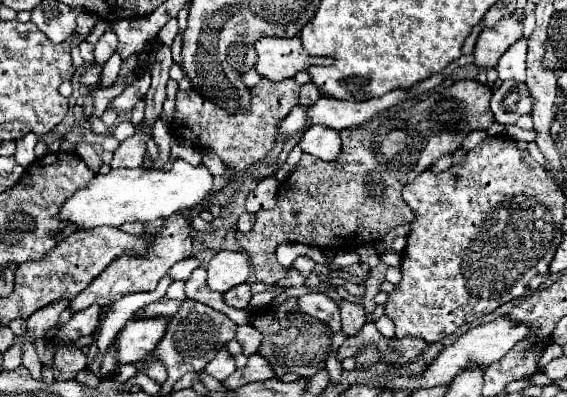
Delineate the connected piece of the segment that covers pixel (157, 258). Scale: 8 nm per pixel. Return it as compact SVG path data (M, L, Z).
M173 214L173 218L167 218L167 224L157 232L161 234L161 238L157 240L157 246L153 246L153 254L149 254L149 258L117 258L117 262L111 262L89 286L87 290L79 292L73 302L69 304L71 312L79 312L85 310L91 304L99 304L99 306L107 306L113 304L115 300L119 300L125 294L133 294L133 292L151 292L155 290L157 282L165 276L165 272L179 260L189 258L191 256L191 236L189 236L189 226L185 222L185 218L181 214Z

